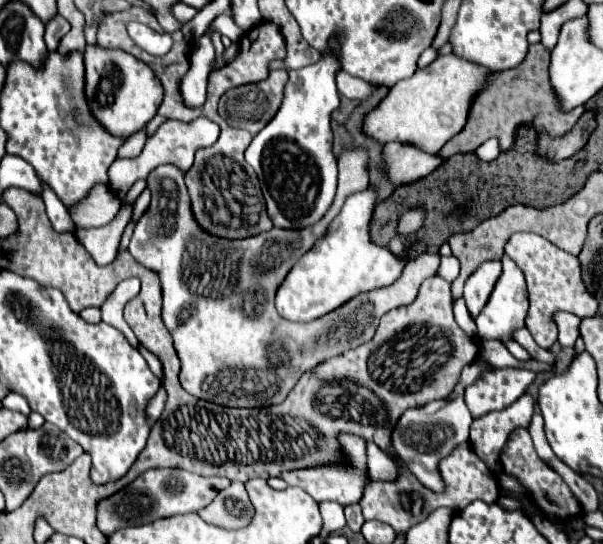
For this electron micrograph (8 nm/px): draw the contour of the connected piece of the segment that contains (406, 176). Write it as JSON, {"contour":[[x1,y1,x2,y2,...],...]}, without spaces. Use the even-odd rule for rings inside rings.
{"contour":[[387,143,383,153,387,157,387,171,397,185,423,179,443,163,439,155,425,153,409,143]]}

